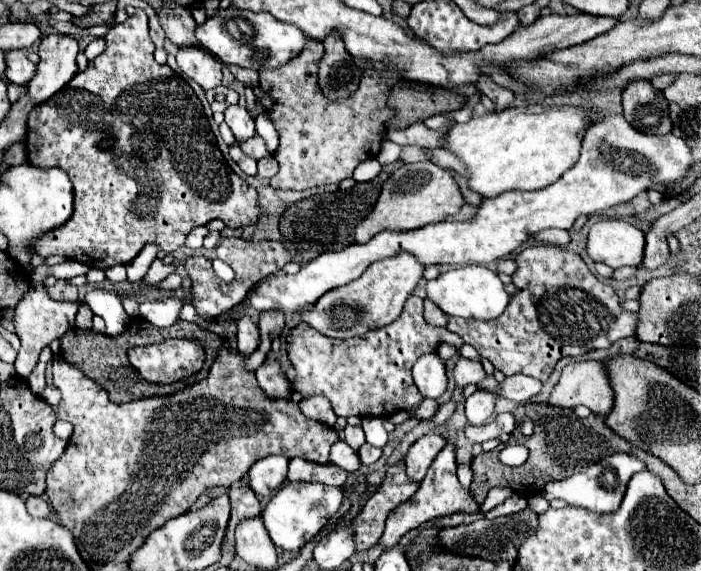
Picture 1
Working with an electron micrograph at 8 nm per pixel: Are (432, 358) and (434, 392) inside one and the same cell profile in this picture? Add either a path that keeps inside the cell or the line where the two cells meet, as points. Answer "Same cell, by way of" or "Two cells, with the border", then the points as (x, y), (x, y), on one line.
Same cell, by way of (434, 375)

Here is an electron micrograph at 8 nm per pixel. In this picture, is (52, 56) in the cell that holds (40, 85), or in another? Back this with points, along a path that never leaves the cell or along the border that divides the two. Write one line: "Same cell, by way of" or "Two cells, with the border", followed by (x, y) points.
Same cell, by way of (51, 72)

